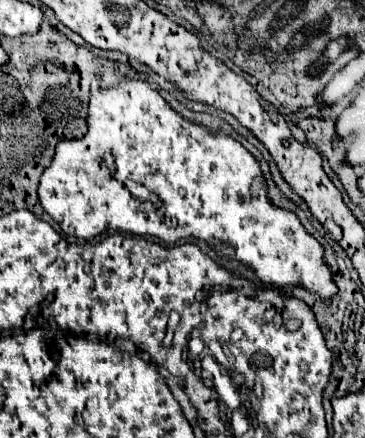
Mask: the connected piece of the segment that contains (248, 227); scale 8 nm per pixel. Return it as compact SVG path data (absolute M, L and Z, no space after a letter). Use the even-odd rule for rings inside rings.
M123 80L117 88L93 92L93 100L89 102L89 132L81 140L61 140L57 156L41 174L37 192L45 212L57 220L61 230L69 236L91 240L109 230L153 236L163 242L177 242L183 234L197 236L207 240L217 252L249 264L265 284L279 288L301 284L307 290L319 292L323 298L331 298L337 286L323 262L323 248L305 232L293 212L281 210L267 200L265 184L259 188L255 182L259 174L259 162L239 142L223 132L211 134L201 124L185 122L147 82ZM125 180L135 180L157 194L163 208L159 210L149 204L149 200L141 202L131 194L125 198Z

